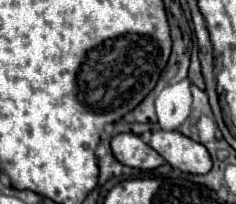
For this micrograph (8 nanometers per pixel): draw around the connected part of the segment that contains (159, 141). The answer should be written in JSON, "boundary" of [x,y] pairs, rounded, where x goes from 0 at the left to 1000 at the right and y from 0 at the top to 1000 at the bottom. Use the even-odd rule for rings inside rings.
{"boundary":[[[657,637],[631,716],[648,716],[648,735],[665,735],[733,824],[767,843],[877,853],[903,814],[877,725],[750,637]]]}

